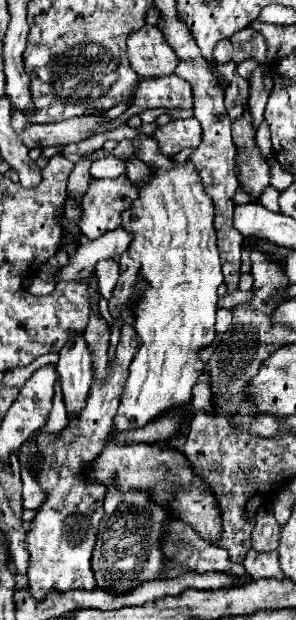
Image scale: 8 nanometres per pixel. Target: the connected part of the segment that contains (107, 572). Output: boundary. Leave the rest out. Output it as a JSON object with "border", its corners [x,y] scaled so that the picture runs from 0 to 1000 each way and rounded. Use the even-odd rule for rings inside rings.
{"border":[[[392,789],[358,795],[351,824],[358,831],[338,844],[331,873],[311,892],[311,921],[324,927],[324,947],[405,960],[486,934],[520,934],[547,921],[561,898],[541,889],[541,860],[547,840],[568,837],[568,827],[480,792],[405,795]]]}

